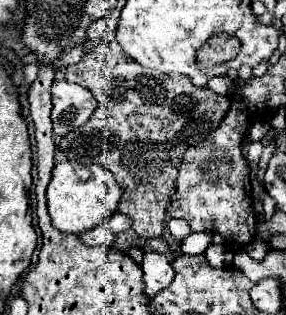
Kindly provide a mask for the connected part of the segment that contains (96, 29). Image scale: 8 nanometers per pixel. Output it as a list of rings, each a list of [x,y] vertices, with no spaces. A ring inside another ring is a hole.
[[[97,19],[97,21],[95,21],[95,23],[91,23],[91,27],[87,29],[87,39],[91,39],[91,41],[101,39],[101,37],[103,37],[103,33],[105,33],[105,29],[107,29],[105,19]]]

